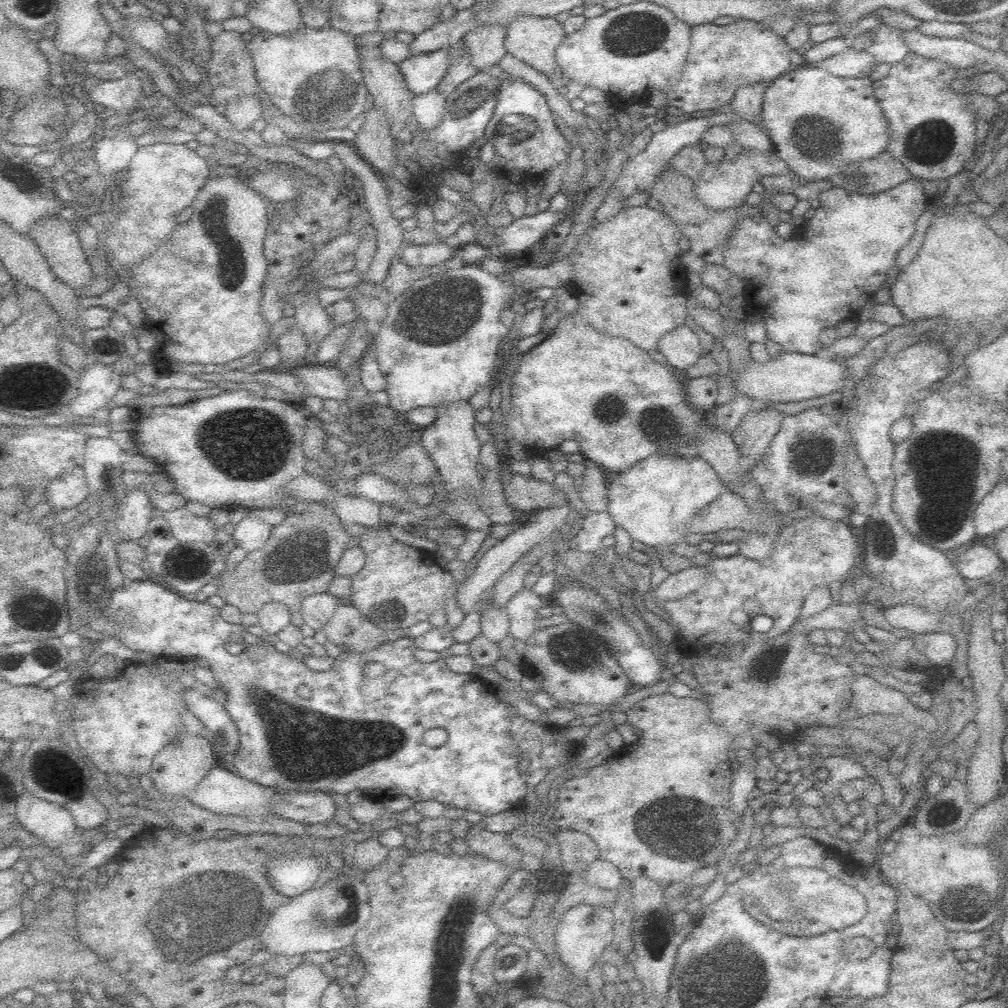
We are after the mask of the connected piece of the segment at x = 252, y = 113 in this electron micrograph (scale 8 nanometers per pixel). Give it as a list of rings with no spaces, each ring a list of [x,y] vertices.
[[[240,95],[225,104],[226,119],[238,130],[250,129],[264,115],[262,104],[254,95]]]

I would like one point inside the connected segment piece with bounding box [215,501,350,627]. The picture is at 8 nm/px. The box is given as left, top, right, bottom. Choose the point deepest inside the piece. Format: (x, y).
(298, 560)

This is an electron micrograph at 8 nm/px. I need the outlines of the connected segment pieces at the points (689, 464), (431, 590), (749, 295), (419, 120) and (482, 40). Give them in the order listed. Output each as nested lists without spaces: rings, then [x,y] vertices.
[[[651,454],[619,472],[607,486],[607,511],[615,526],[628,531],[632,540],[655,547],[686,540],[687,522],[726,490],[714,467],[700,455]]]
[[[380,526],[360,535],[359,547],[366,553],[365,565],[351,577],[347,601],[368,621],[384,631],[404,630],[417,622],[444,612],[447,588],[454,582],[446,565],[432,552],[397,541],[388,528]]]
[[[910,177],[906,182],[898,184],[895,188],[883,191],[876,196],[852,193],[842,188],[832,187],[828,190],[822,190],[819,194],[820,207],[816,209],[816,213],[811,220],[802,221],[804,228],[800,236],[794,236],[790,240],[781,238],[776,233],[771,221],[760,212],[748,212],[744,216],[738,218],[738,222],[732,226],[728,233],[724,248],[723,248],[723,265],[731,272],[734,277],[744,282],[745,288],[742,294],[742,310],[748,320],[764,320],[766,338],[773,340],[777,345],[782,347],[782,351],[790,351],[800,354],[816,354],[820,352],[820,330],[835,326],[838,322],[853,320],[859,315],[859,310],[872,298],[874,292],[880,292],[878,286],[884,282],[886,278],[886,270],[892,266],[892,262],[897,260],[898,250],[906,246],[906,242],[910,240],[910,236],[914,234],[914,224],[918,220],[918,216],[924,212],[926,205],[931,202],[931,196],[923,190],[922,180],[917,177]]]
[[[436,88],[415,95],[411,100],[412,124],[430,132],[441,121],[444,107],[444,93]]]
[[[484,23],[471,28],[464,36],[464,45],[478,70],[498,64],[507,53],[504,46],[507,28],[500,23]]]

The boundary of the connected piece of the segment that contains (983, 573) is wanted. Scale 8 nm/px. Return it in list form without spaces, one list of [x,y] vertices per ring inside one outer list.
[[[974,540],[971,548],[962,552],[956,560],[956,570],[966,580],[979,579],[984,581],[986,577],[994,573],[1004,565],[1003,560],[987,540]]]

